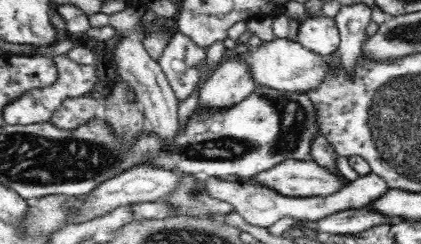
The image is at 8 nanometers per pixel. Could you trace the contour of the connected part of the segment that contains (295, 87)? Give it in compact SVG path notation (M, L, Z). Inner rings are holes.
M278 38L258 48L249 48L245 53L246 56L242 53L234 57L244 57L250 63L250 71L256 79L256 86L264 85L290 92L307 91L319 85L327 67L324 58L306 50L300 43L292 43L286 38Z

